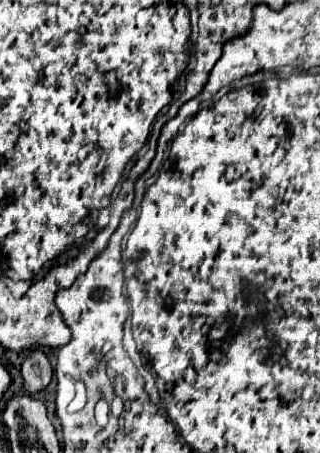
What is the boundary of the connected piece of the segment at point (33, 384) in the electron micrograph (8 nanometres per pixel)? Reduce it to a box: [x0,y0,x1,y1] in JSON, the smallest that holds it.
[21,348,53,392]

